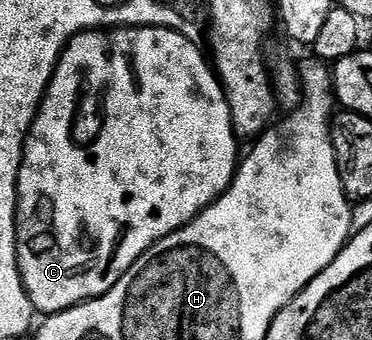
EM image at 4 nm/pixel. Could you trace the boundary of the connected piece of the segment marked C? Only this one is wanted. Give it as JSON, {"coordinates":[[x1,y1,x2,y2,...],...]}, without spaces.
{"coordinates":[[114,27,79,33,67,44,57,62,41,107,25,139,25,156,17,174,17,264,21,280,34,312,48,317,60,311,70,311,88,299,97,299,109,290,151,249,160,239,185,227,195,216,206,211,219,196,225,194,233,183,239,166,237,146,239,140,233,129,233,118,229,102,225,99,225,88,217,78,210,60,201,56,198,44,183,37,177,31,162,27]]}

